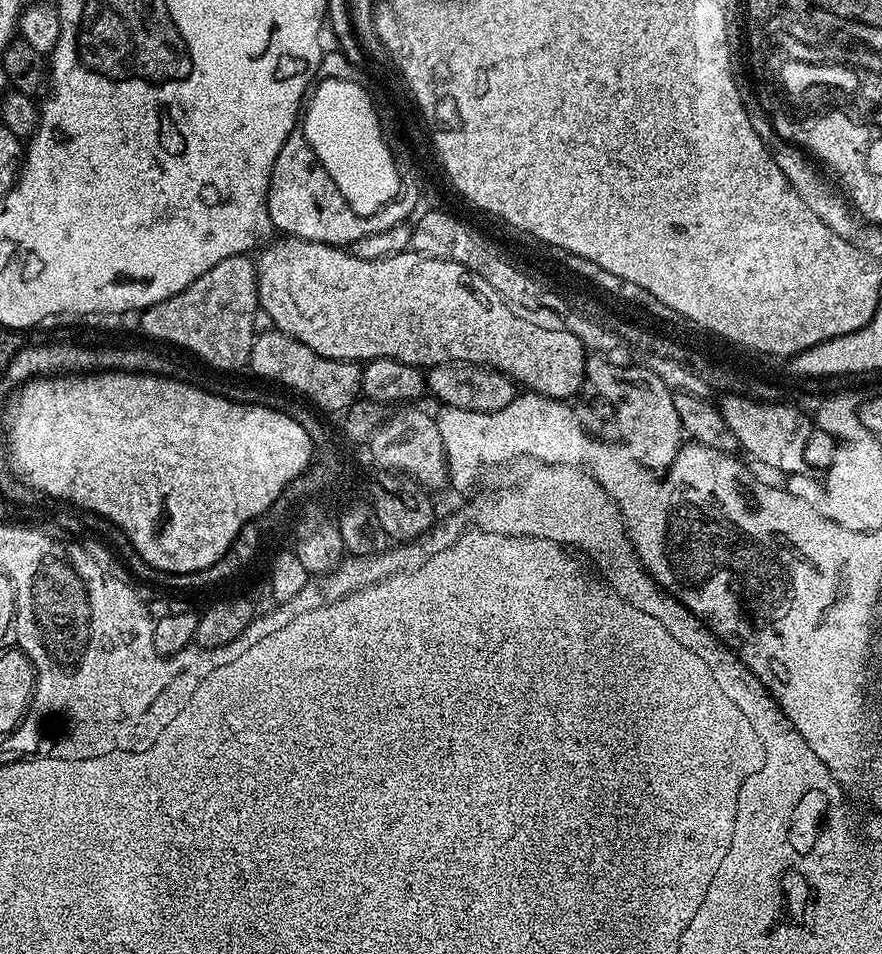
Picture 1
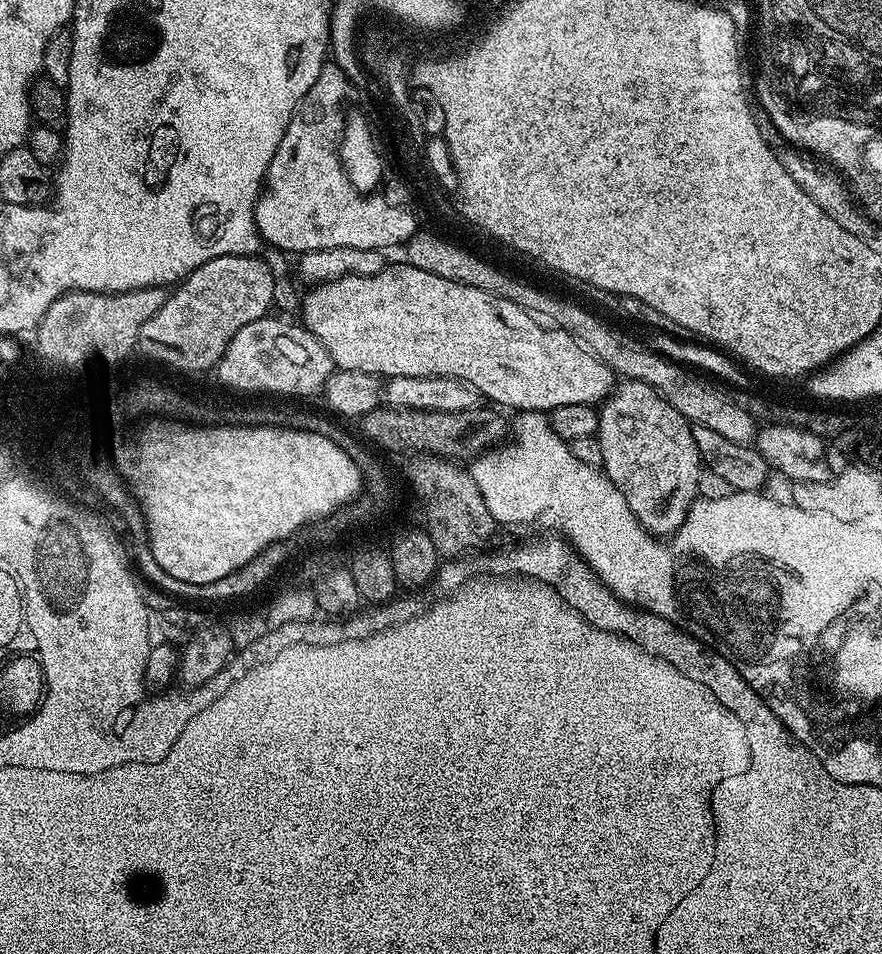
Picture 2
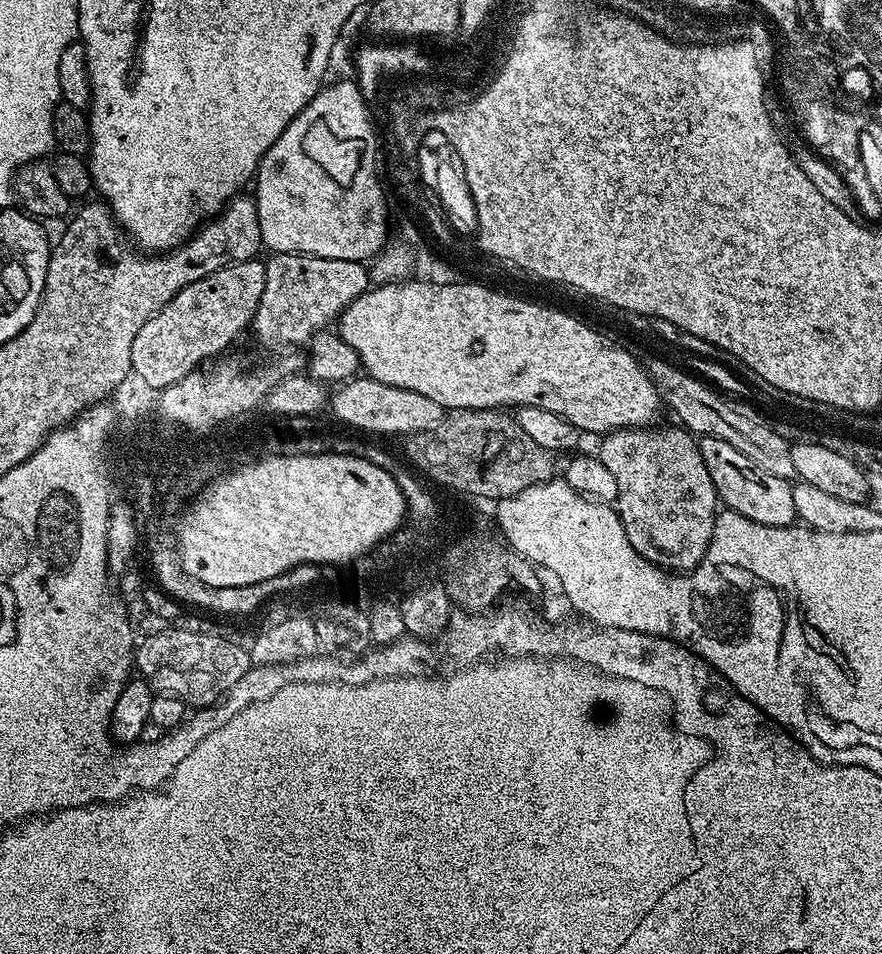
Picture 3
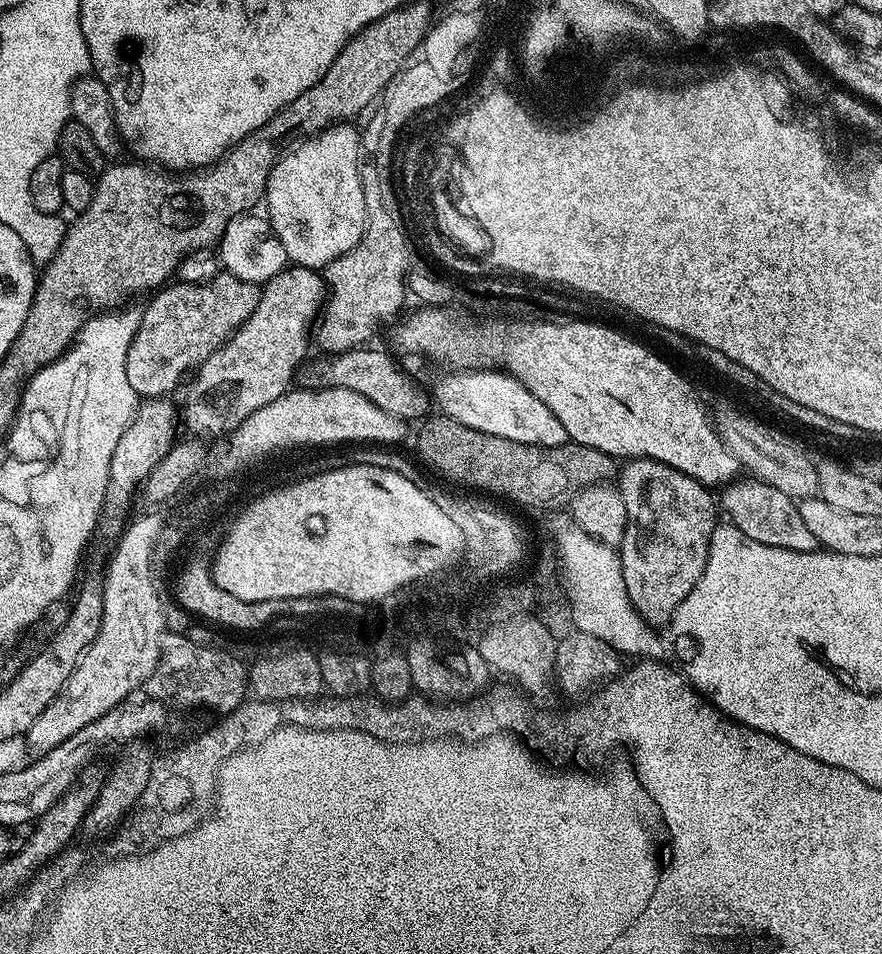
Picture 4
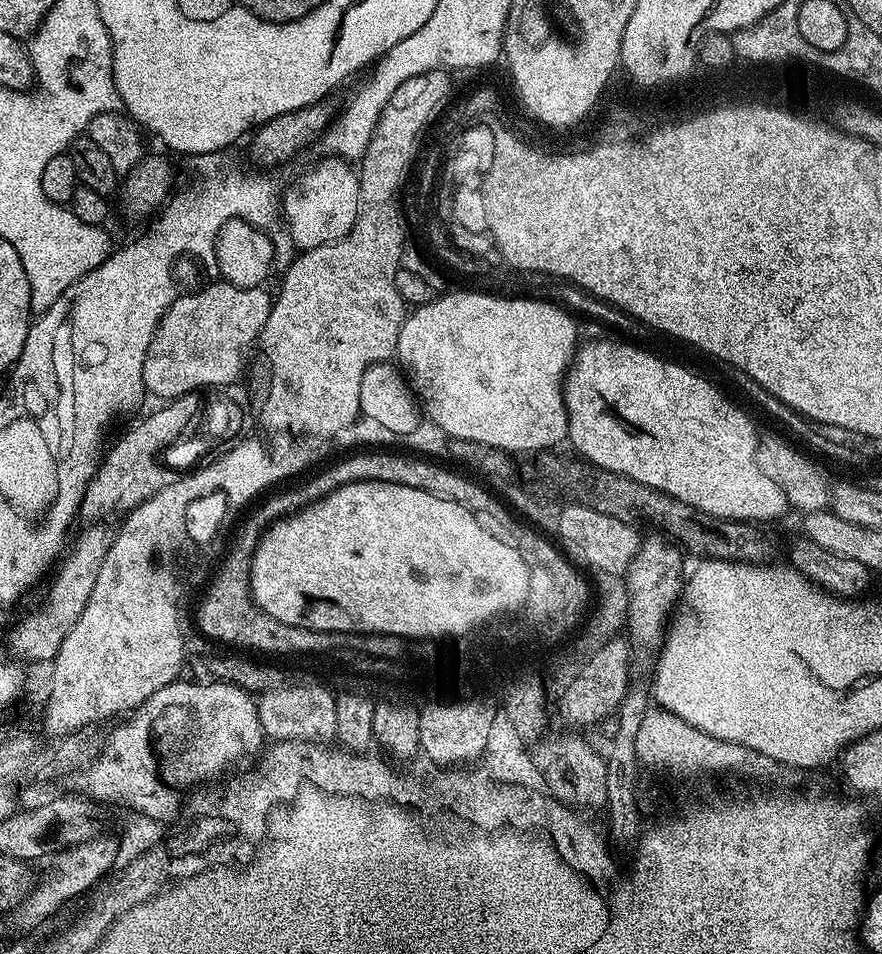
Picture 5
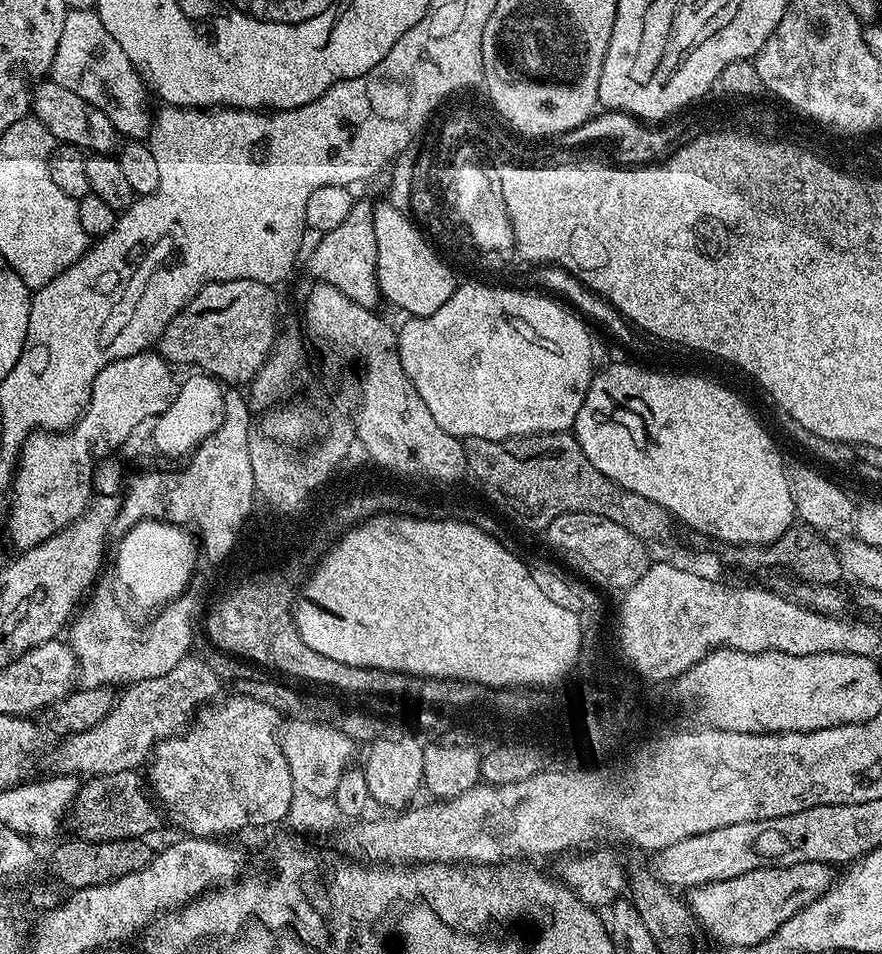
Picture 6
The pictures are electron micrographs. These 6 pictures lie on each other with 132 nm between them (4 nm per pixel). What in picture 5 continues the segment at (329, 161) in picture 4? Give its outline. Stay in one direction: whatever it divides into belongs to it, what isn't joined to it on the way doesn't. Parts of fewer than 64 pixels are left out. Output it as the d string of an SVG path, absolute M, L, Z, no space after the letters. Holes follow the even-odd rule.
M336 158L332 164L316 164L288 193L282 196L282 216L288 225L286 231L297 249L303 250L322 246L334 240L340 240L354 226L358 214L358 190L360 178L357 169L347 159Z

